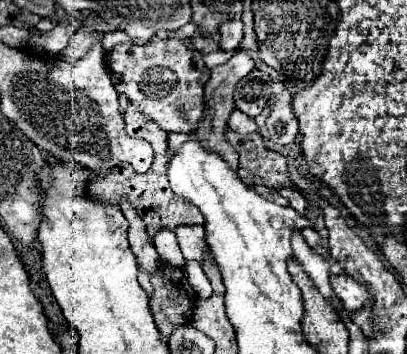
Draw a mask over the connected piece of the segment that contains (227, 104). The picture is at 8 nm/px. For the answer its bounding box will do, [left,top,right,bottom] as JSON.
[195,49,255,171]

